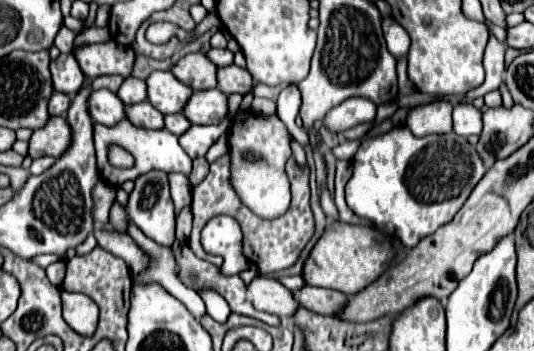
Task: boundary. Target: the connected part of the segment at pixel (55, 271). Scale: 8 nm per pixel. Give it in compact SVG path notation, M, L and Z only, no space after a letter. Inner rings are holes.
M50 264L46 268L46 274L50 282L55 286L60 286L65 277L65 271L61 270L61 265Z

